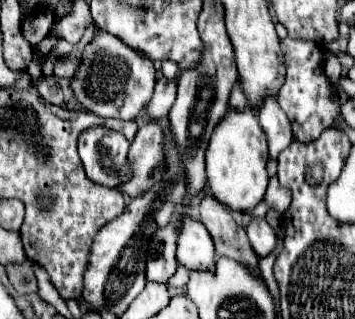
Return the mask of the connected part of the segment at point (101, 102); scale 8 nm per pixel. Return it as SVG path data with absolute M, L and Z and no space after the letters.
M95 31L95 39L85 51L85 57L73 79L73 93L83 103L83 107L99 117L135 119L153 95L155 67L143 55L133 53L113 35L103 35Z

